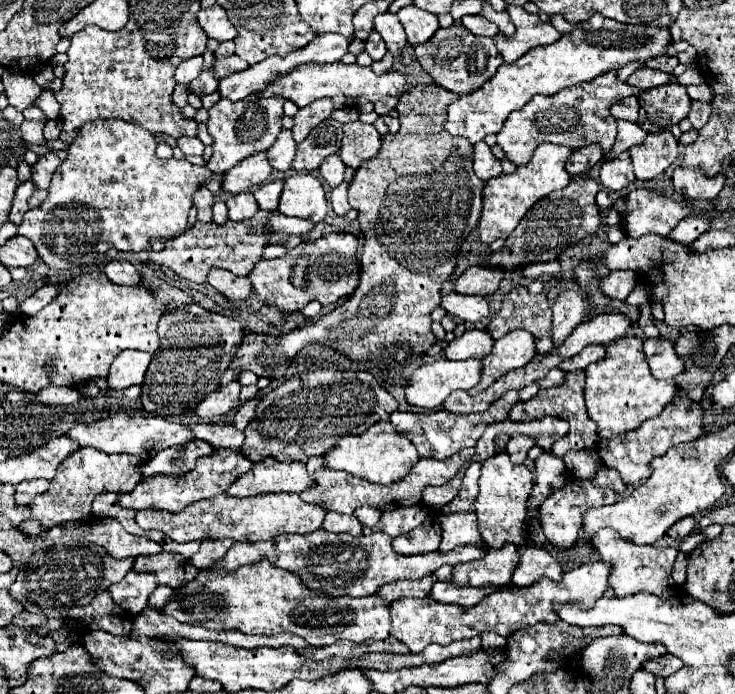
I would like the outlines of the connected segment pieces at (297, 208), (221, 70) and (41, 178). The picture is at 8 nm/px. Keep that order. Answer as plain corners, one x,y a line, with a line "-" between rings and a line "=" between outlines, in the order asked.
294,174
284,180
278,212
318,224
328,210
322,182
310,174
=
234,54
234,56
228,56
228,58
222,58
222,60
216,60
216,62
214,62
214,76
216,76
218,80
222,80
224,76
234,74
234,72
240,72
240,70
244,70
246,66
248,66
248,64
=
56,150
38,158
38,162
32,166
32,182
36,184
36,188
42,188
42,190
48,188
54,170
66,160
66,156
68,156
66,150

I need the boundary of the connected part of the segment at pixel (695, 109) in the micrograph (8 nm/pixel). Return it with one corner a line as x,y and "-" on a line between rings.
692,102
692,110
688,114
688,120
694,130
700,130
710,118
710,104
706,102

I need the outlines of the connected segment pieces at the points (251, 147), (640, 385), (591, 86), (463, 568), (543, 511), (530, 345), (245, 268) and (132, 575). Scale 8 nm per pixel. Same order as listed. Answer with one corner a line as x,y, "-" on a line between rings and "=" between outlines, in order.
250,94
240,102
230,102
230,100
216,102
208,110
210,112
208,134
214,138
214,146
212,146
214,154
206,164
208,170
224,174
246,156
252,156
256,152
266,152
276,142
276,136
282,130
282,116
284,116
282,106
284,106
284,98
280,96
266,98
260,94
=
624,336
606,346
606,358
585,369
584,399
587,413
596,422
596,432
602,440
638,428
644,420
658,416
674,398
674,380
656,380
650,374
640,336
=
604,72
604,76
596,76
596,80
590,80
588,84
564,88
564,92
558,92
556,96
534,96
522,110
516,110
508,116
502,130
498,132
498,146
516,166
528,164
536,146
544,142
554,142
570,148
600,144
604,150
602,160
612,160
610,150
616,140
616,120
612,118
610,108
624,96
638,94
640,90
618,80
616,72
=
504,544
498,550
490,548
484,558
474,562
462,562
454,566
452,582
456,586
486,586
486,584
510,584
512,572
520,562
518,548
=
570,476
570,480
566,482
566,486
558,492
554,492
552,496
546,498
546,502
540,508
540,524
544,530
546,540
556,546
556,548
572,548
578,540
578,532
582,528
582,516
588,508
600,508
600,506
610,506
618,502
618,494
610,488
598,488
594,486
590,480
580,480
576,476
=
514,330
504,334
500,340
494,342
492,352
482,360
482,378
470,390
470,394
486,390
506,372
526,366
534,356
536,356
536,348
532,334
524,330
=
258,210
258,214
248,222
232,222
228,220
224,226
218,226
214,222
196,222
192,228
182,232
176,238
170,238
164,242
164,250
150,252
148,262
170,268
180,278
186,278
196,284
204,284
208,270
218,266
224,270
230,270
236,276
248,276
254,264
260,260
262,250
268,244
270,234
264,232
264,226
268,224
270,212
=
130,570
126,574
126,578
112,584
108,588
108,592
120,608
124,608
128,614
136,616
138,612
142,612
148,606
148,598
156,586
158,586
156,576
152,576
150,572
140,574
140,572

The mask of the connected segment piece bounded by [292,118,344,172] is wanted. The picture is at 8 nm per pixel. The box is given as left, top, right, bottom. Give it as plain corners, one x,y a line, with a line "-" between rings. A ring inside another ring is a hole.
332,118
318,124
306,136
306,140
302,140
298,144
292,168
296,172
304,172
304,170
312,172
312,170
316,170
326,156
338,152
340,142
342,142
342,128
344,128
344,124
340,124
340,122
332,120

